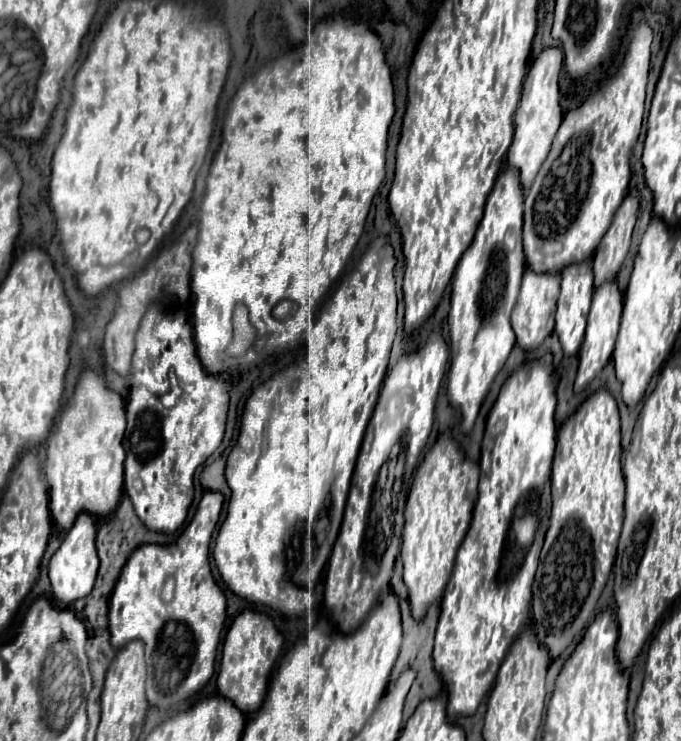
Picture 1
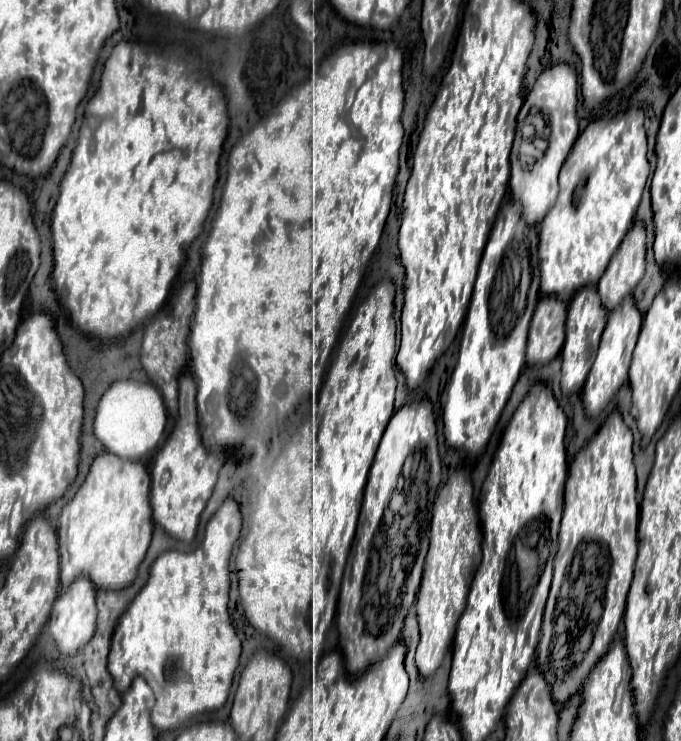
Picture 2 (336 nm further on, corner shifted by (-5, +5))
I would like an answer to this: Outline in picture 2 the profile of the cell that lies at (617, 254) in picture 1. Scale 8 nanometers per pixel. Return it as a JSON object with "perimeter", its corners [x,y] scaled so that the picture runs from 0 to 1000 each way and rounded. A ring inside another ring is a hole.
{"perimeter":[[[931,300],[925,313],[919,316],[919,321],[913,324],[910,335],[899,345],[893,364],[887,367],[887,372],[878,381],[878,397],[884,402],[884,413],[890,416],[890,421],[899,421],[922,397],[931,394],[931,389],[943,378],[946,367],[949,367],[949,310],[946,310],[943,300]]]}

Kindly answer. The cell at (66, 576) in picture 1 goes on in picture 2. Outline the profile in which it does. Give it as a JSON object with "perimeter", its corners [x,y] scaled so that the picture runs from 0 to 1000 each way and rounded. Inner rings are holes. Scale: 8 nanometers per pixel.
{"perimeter":[[[115,780],[103,794],[94,794],[82,807],[76,831],[70,837],[70,853],[82,866],[82,874],[91,885],[109,885],[120,872],[126,872],[141,853],[141,796],[129,780]]]}

